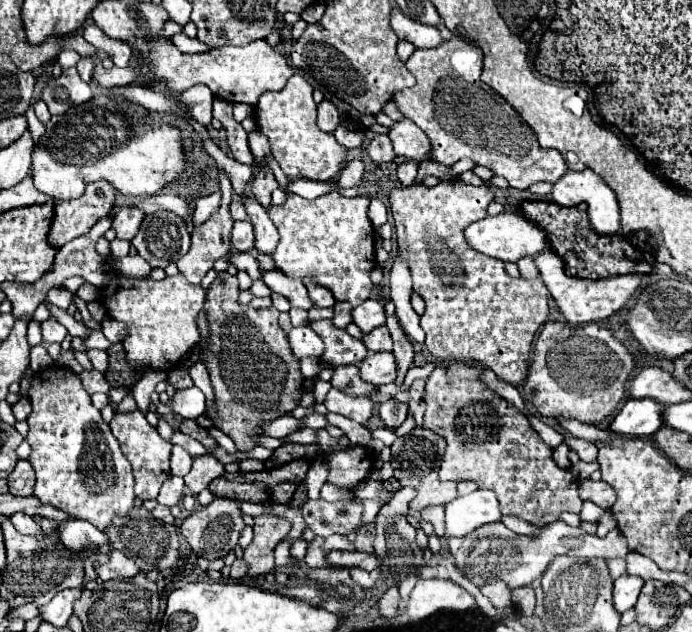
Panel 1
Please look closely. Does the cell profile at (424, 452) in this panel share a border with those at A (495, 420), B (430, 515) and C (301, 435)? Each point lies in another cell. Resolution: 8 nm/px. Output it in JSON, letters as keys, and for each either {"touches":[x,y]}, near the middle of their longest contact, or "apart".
{"A":{"touches":[442,454]},"B":{"touches":[430,505]},"C":"apart"}

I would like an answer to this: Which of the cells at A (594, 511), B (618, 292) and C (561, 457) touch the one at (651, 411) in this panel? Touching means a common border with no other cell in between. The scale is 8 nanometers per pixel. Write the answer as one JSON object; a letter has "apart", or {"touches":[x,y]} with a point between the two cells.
{"A":"apart","B":"apart","C":"apart"}

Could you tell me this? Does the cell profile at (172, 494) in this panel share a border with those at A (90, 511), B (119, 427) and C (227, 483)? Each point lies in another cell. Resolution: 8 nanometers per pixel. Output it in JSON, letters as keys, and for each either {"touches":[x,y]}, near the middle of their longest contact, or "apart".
{"A":"apart","B":{"touches":[161,485]},"C":"apart"}

